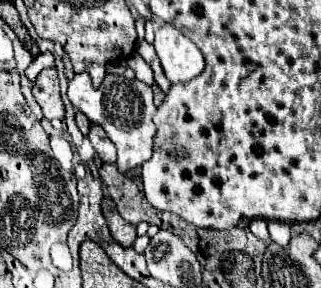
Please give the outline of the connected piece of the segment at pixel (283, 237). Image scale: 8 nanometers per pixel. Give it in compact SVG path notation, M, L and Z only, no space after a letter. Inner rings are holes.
M270 221L268 223L268 233L270 233L270 241L278 243L280 247L286 247L290 243L290 239L292 239L290 225L280 223L280 221Z

